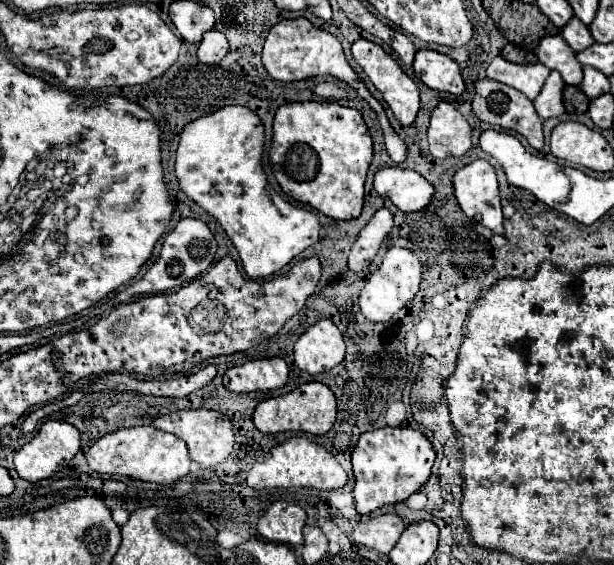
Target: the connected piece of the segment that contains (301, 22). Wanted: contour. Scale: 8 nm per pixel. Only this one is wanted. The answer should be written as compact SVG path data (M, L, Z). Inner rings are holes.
M307 18L281 20L279 24L275 24L269 30L269 36L265 40L265 46L263 46L263 66L269 72L269 76L279 80L279 82L295 82L295 80L311 78L311 76L327 76L329 74L329 76L349 84L377 112L377 118L379 118L379 124L381 124L381 130L383 130L383 136L385 136L385 148L387 148L387 154L391 156L391 160L393 162L403 162L405 160L407 148L405 148L403 140L391 128L391 124L389 124L389 120L385 116L383 106L371 96L371 92L365 88L365 84L359 80L359 76L347 64L339 40L335 36L331 36L329 32L315 28Z

